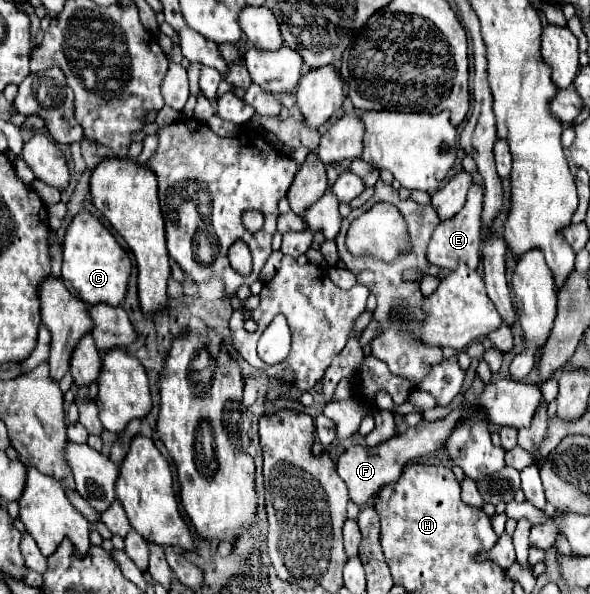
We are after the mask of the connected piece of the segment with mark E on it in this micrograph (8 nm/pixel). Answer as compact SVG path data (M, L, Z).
M473 183L469 187L469 195L467 195L467 203L465 207L453 217L453 219L445 219L437 225L429 249L427 249L427 259L433 265L439 265L443 269L457 269L457 265L463 261L467 263L471 269L475 269L479 265L481 259L481 205L483 205L483 185Z

